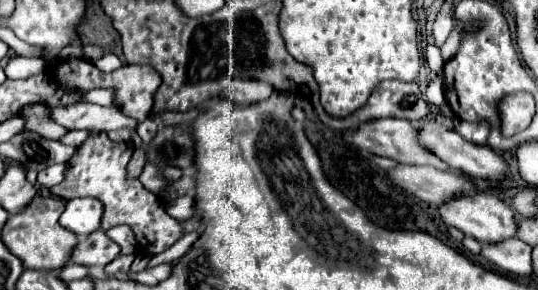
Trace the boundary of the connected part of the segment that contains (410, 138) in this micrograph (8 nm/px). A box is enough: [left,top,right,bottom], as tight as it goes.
[339,119,447,169]

